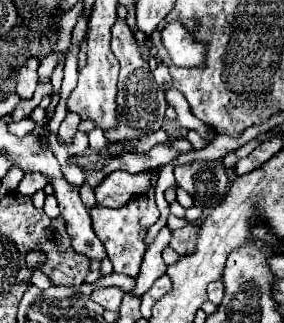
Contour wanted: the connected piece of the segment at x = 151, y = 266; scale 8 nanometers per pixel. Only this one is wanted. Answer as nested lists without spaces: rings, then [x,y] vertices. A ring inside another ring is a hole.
[[[163,226],[161,232],[157,234],[155,242],[147,248],[147,252],[143,256],[143,264],[141,264],[141,272],[137,276],[137,284],[131,292],[127,292],[129,296],[141,296],[155,282],[155,278],[165,272],[167,266],[161,258],[161,250],[169,244],[169,240],[171,240],[171,230],[167,226]]]

